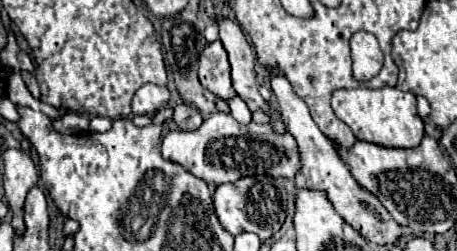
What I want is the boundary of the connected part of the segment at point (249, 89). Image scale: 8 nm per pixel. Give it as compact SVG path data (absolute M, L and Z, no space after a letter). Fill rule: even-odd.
M221 18L219 20L219 40L223 42L227 54L229 54L229 62L231 62L231 76L233 76L233 88L237 90L237 94L247 102L249 110L263 110L269 112L271 120L271 128L275 134L285 134L287 126L281 120L281 114L261 98L259 94L259 86L255 82L255 54L253 48L249 46L241 26L229 18Z

